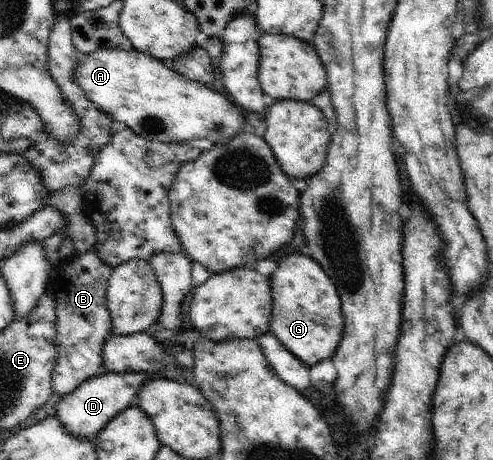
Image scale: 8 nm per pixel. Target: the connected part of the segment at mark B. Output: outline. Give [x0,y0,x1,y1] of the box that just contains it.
[52,247,113,397]

